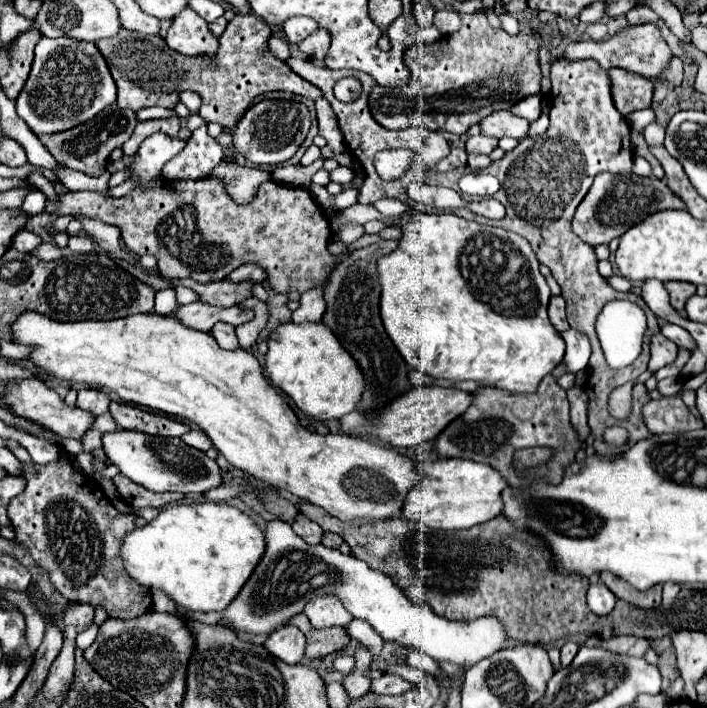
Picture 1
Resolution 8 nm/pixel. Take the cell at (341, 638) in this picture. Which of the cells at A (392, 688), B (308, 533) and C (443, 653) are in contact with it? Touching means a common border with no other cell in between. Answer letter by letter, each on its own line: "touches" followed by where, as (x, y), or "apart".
A: apart
B: apart
C: touches (293, 616)

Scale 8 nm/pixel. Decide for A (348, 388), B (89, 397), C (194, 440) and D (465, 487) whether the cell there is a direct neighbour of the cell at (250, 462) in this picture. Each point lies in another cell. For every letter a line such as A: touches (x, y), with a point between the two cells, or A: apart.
A: touches (277, 388)
B: touches (94, 387)
C: touches (204, 432)
D: touches (413, 486)

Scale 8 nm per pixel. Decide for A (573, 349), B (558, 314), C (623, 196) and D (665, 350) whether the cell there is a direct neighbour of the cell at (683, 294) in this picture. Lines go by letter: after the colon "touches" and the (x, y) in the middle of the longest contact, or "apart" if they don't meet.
A: apart
B: apart
C: apart
D: apart

